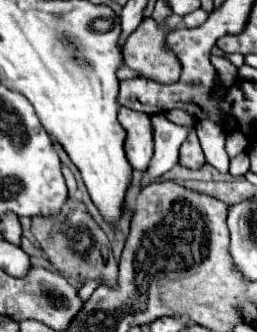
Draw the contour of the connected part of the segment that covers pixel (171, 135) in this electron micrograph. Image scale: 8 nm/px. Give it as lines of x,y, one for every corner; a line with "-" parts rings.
162,113
152,115
152,125
154,125
154,157
148,171
144,173
142,185
152,183
158,175
166,173
178,163
178,149
182,141
186,141
188,133
194,129
194,125
192,127
176,125
168,121

